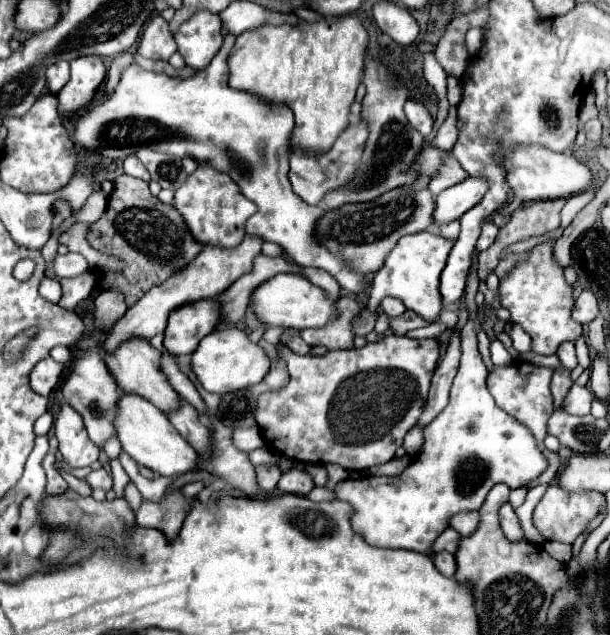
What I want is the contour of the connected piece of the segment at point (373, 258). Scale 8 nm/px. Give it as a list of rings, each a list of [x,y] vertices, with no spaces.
[[[401,186],[371,202],[345,204],[339,210],[325,212],[317,222],[317,240],[337,256],[343,256],[355,272],[373,274],[383,266],[399,238],[431,230],[431,210],[435,210],[435,198],[429,188],[413,190],[413,186]]]

